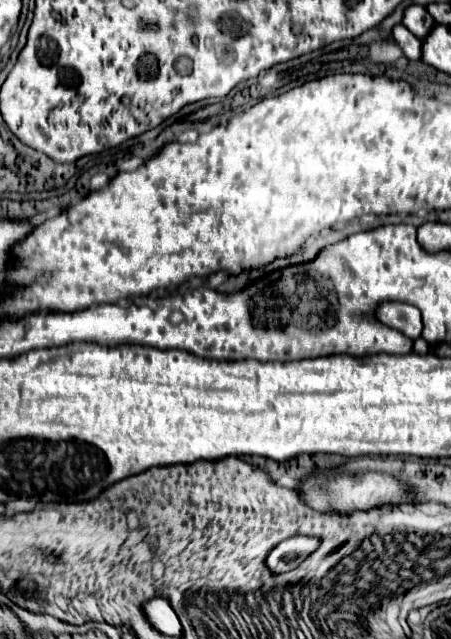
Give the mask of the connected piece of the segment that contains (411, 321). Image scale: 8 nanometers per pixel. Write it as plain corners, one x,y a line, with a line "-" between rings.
383,302
379,308
377,308
377,318
403,332
407,338
415,340
421,336
421,330
423,330
423,324
421,324
421,312
411,306
411,304
403,304
403,302

